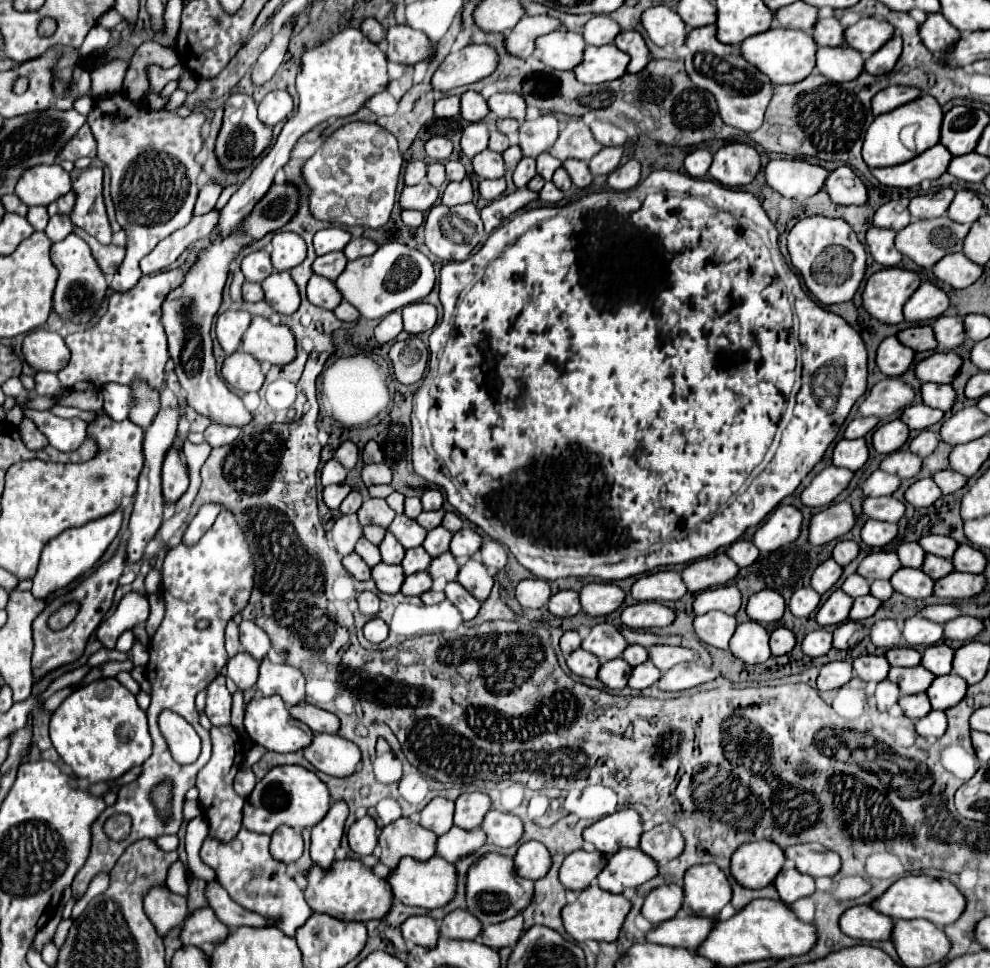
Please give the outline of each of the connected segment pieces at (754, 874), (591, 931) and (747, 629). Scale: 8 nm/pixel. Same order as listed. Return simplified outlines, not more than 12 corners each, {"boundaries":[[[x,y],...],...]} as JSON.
{"boundaries":[[[766,839],[732,855],[734,879],[750,889],[770,885],[786,863]],[[596,883],[562,911],[578,941],[616,941],[632,903]],[[756,621],[740,623],[730,651],[748,665],[772,657],[770,633]]]}

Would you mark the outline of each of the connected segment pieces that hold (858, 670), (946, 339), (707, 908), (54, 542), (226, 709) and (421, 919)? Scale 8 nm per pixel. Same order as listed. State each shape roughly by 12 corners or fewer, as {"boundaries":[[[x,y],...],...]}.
{"boundaries":[[[858,657],[856,677],[884,681],[890,671],[886,657]],[[938,317],[934,329],[940,349],[956,349],[966,339],[962,321]],[[694,865],[678,915],[716,917],[732,899],[724,871]],[[122,511],[66,529],[42,549],[32,595],[48,597],[92,569]],[[226,677],[207,687],[205,713],[212,726],[230,725],[232,695]],[[428,915],[408,917],[402,935],[408,945],[434,947],[438,923]]]}

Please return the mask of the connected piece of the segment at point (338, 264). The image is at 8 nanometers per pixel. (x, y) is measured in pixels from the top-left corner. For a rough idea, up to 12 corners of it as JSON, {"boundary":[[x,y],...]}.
{"boundary":[[342,251],[316,257],[316,275],[332,281],[344,271],[348,259]]}

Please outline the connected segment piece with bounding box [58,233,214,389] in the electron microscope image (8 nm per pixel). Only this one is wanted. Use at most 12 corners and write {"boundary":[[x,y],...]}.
{"boundary":[[186,263],[108,299],[100,321],[66,337],[66,389],[146,379],[170,359],[162,301]]}

